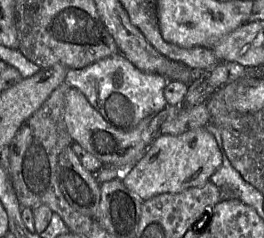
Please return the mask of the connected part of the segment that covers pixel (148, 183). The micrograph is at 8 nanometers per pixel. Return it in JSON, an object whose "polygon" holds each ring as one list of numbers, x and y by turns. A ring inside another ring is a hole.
{"polygon":[[205,127,180,135,159,134,143,158,121,174,123,184,142,201,162,193,179,193,208,182,222,164,222,153,215,137]]}

